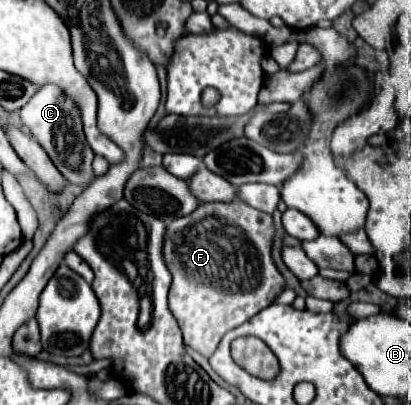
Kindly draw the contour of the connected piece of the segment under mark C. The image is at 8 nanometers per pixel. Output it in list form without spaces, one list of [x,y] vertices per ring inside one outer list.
[[[54,84],[42,86],[30,100],[18,110],[20,122],[30,128],[32,136],[38,140],[38,144],[46,150],[54,166],[62,172],[62,176],[76,186],[86,186],[94,180],[94,170],[92,170],[92,158],[94,152],[90,150],[84,132],[82,132],[82,120],[76,104],[62,94],[62,90]]]

